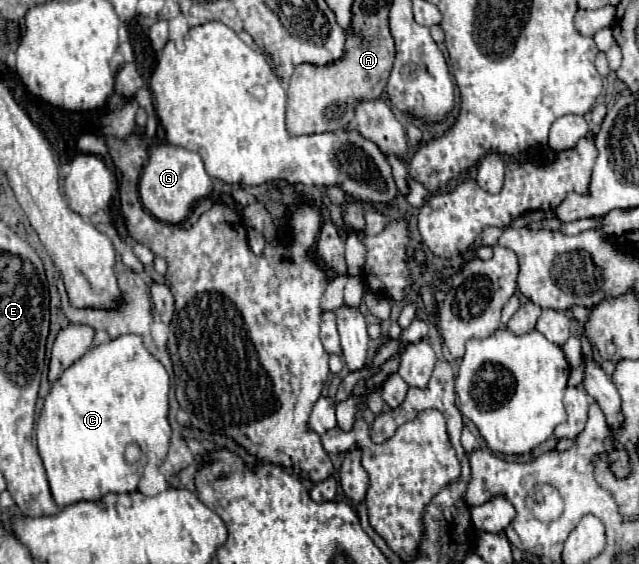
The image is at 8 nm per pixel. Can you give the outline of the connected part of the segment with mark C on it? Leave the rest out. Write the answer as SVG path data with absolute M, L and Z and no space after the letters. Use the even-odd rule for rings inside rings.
M134 333L110 339L108 343L90 349L82 359L70 365L60 375L60 379L52 383L36 425L38 451L46 467L54 501L60 507L66 507L78 501L98 501L100 495L106 493L134 491L138 487L142 467L150 453L160 463L168 453L168 443L172 435L172 427L168 421L168 393L170 377L164 365L144 347L142 337ZM130 443L136 443L142 449L142 459L136 463L128 463L124 457L124 449Z

